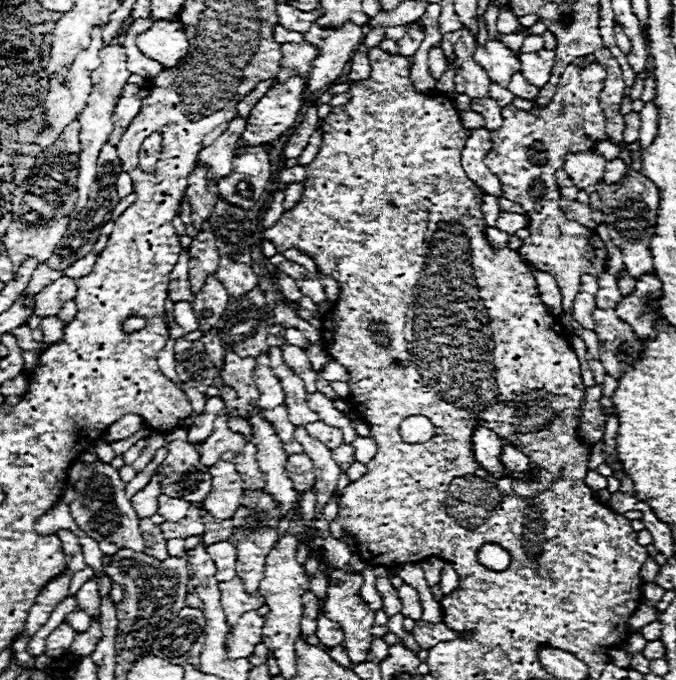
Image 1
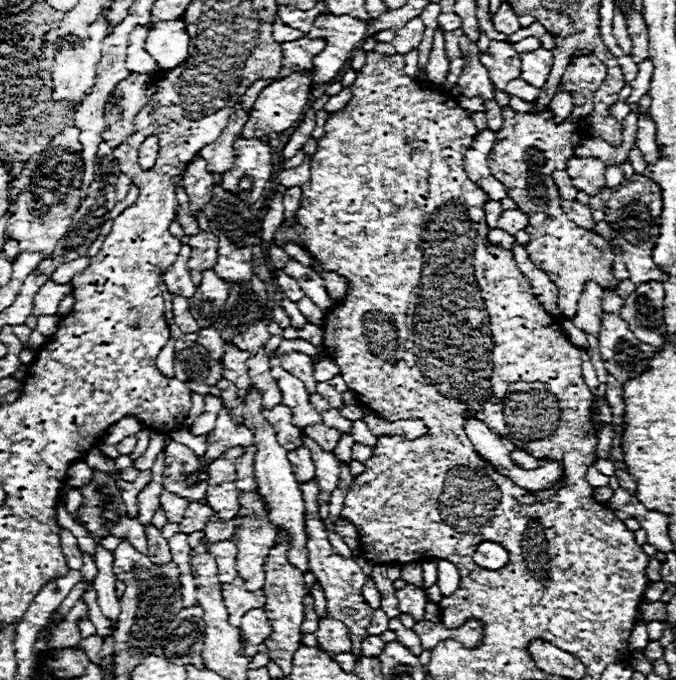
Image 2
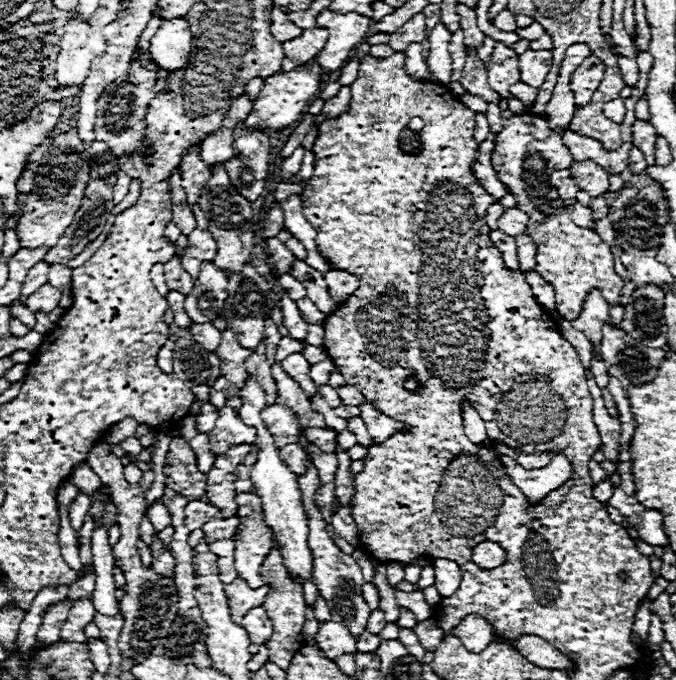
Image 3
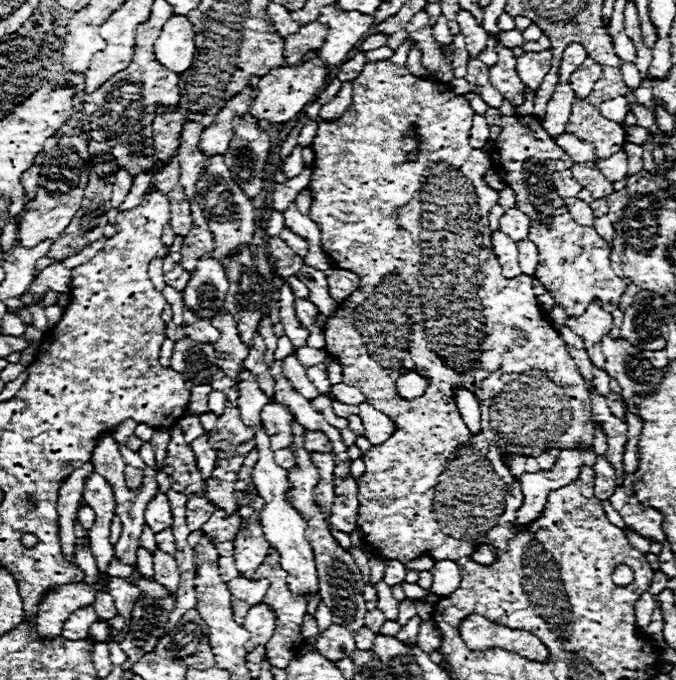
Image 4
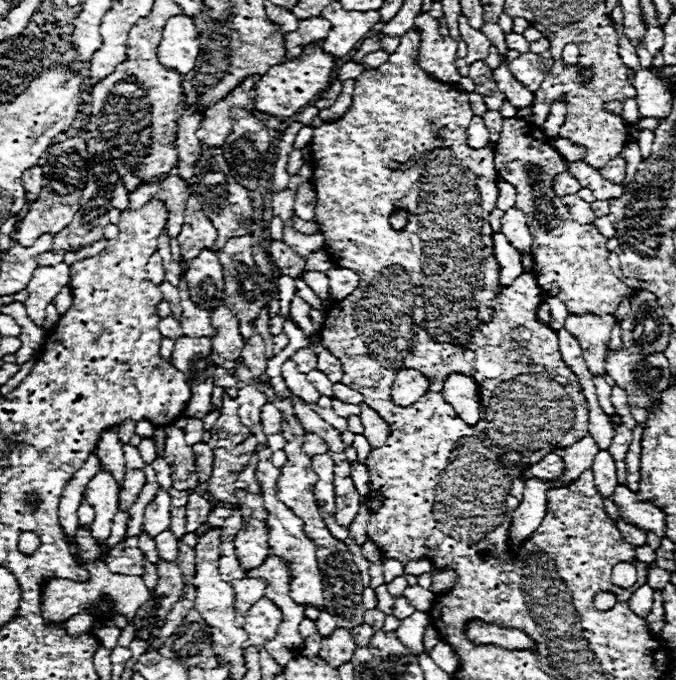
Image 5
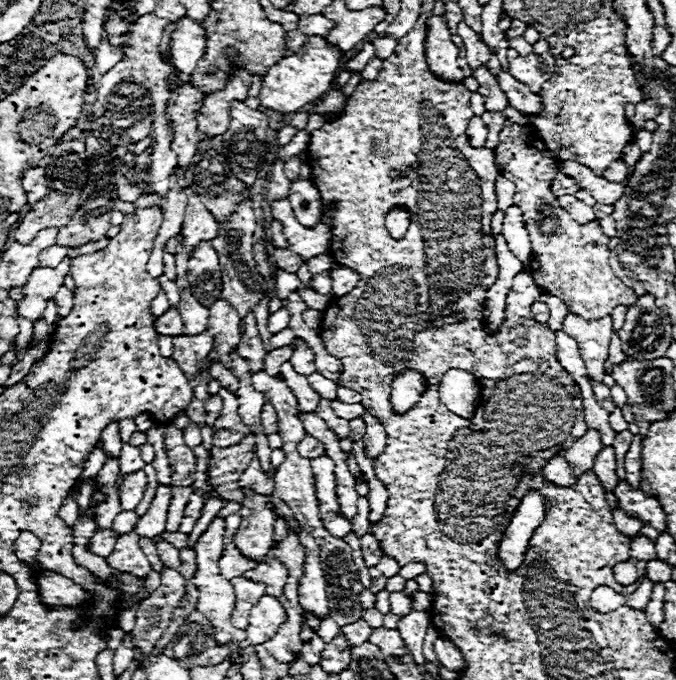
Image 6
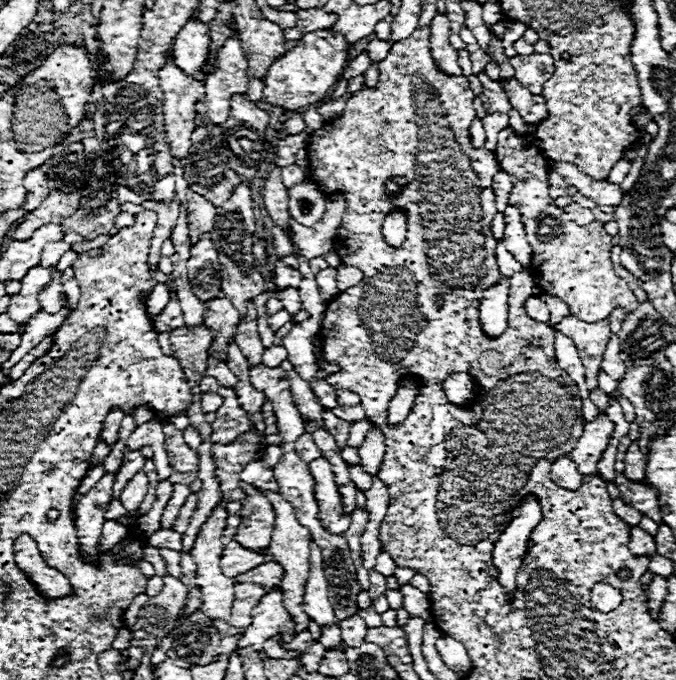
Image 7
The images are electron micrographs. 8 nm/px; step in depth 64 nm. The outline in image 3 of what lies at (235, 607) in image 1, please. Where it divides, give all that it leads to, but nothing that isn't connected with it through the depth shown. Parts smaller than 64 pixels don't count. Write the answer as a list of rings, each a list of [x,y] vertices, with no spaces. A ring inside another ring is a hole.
[[[236,578],[234,582],[230,582],[228,586],[224,586],[224,590],[228,592],[228,604],[232,608],[232,620],[236,624],[242,622],[242,618],[246,616],[248,610],[262,606],[264,596],[268,594],[268,586],[260,586],[260,588],[250,588],[246,584],[246,580]]]

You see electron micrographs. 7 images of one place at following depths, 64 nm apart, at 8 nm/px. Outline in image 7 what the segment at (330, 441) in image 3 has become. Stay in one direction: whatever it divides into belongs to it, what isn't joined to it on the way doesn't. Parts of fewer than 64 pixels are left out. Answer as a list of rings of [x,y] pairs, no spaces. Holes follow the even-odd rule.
[[[304,432],[304,434],[296,440],[296,452],[298,452],[300,458],[306,460],[306,462],[320,458],[320,450],[318,450],[318,446],[314,444],[314,440],[312,440],[312,436],[310,436],[308,432]]]

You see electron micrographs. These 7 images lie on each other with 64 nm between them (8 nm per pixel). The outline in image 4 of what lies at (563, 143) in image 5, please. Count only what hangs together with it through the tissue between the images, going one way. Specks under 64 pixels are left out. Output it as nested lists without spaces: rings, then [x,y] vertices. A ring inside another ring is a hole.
[[[564,132],[564,134],[560,134],[560,136],[556,138],[556,144],[572,158],[572,162],[583,163],[585,162],[585,156],[587,161],[593,161],[594,146],[588,144],[588,142],[576,140],[576,136],[572,138],[572,136],[566,136],[566,132]]]

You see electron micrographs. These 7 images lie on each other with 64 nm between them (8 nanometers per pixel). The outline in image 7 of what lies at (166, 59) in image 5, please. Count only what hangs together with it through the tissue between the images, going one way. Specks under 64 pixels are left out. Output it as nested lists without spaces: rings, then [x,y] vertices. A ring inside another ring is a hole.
[[[188,20],[172,44],[174,64],[182,72],[188,72],[190,76],[200,72],[208,60],[210,44],[212,44],[210,26],[206,22]]]

